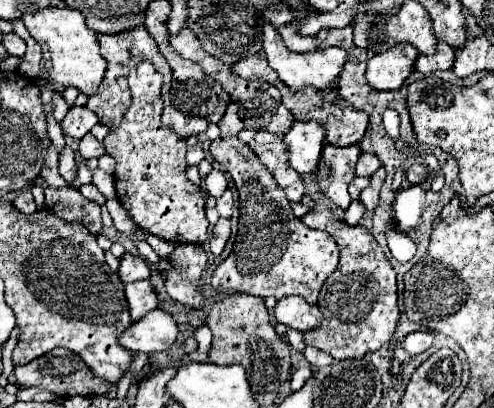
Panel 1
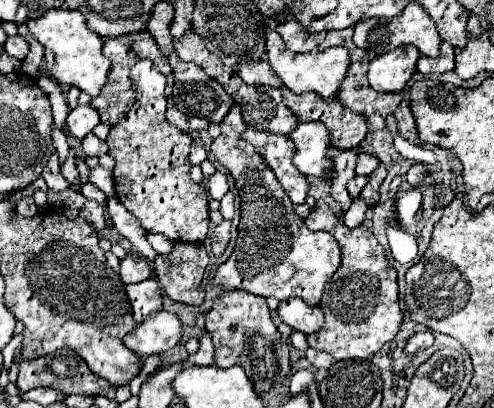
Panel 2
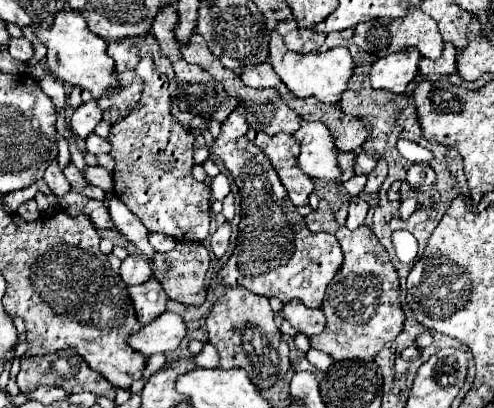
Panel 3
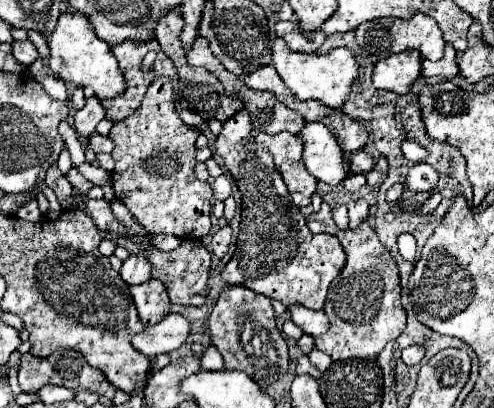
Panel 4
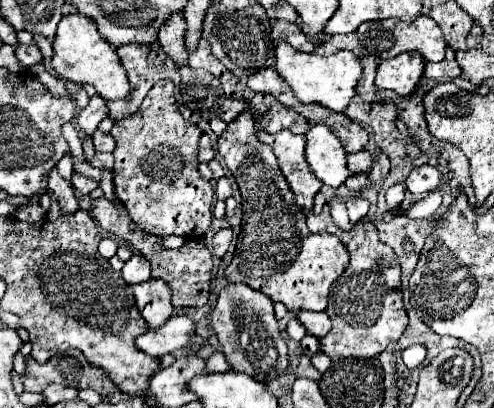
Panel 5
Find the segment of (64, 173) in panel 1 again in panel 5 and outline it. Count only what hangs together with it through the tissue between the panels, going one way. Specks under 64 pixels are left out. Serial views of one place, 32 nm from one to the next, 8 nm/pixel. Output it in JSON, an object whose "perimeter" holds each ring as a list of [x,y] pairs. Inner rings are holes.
{"perimeter":[[[74,172],[72,174],[72,186],[80,192],[80,194],[90,194],[94,188],[98,188],[98,182],[94,182],[94,180],[88,180],[88,178],[84,178],[82,174],[78,174],[78,172]]]}

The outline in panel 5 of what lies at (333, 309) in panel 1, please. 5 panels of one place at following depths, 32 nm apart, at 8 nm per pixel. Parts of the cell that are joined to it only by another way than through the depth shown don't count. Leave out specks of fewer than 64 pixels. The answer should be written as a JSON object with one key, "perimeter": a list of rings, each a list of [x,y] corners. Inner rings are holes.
{"perimeter":[[[324,204],[320,214],[310,214],[306,224],[312,232],[330,232],[342,240],[348,248],[350,264],[344,270],[342,278],[334,284],[328,296],[326,314],[332,320],[332,330],[328,336],[318,338],[320,348],[332,360],[342,358],[374,358],[380,354],[388,342],[394,342],[402,336],[408,326],[408,314],[402,306],[402,288],[400,288],[400,266],[398,258],[390,246],[378,240],[374,224],[364,218],[352,230],[340,230],[330,216],[330,206]]]}

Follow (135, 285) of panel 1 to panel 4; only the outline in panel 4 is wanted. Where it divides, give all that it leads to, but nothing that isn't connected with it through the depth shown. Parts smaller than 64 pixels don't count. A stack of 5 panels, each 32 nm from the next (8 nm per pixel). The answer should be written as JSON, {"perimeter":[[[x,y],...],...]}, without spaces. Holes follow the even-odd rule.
{"perimeter":[[[152,278],[150,282],[138,284],[138,286],[130,286],[130,294],[134,298],[138,316],[144,322],[144,326],[156,324],[170,312],[168,308],[170,298],[166,296],[166,288],[156,278]]]}

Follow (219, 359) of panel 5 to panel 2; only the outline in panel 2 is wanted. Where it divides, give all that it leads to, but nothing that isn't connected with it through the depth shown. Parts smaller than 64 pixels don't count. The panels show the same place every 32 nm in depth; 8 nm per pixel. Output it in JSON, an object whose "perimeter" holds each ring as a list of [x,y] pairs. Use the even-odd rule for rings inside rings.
{"perimeter":[[[204,330],[198,336],[198,340],[200,340],[200,348],[198,348],[196,354],[190,354],[188,356],[188,364],[202,364],[202,366],[214,364],[214,360],[212,360],[212,340],[210,340],[208,332]]]}

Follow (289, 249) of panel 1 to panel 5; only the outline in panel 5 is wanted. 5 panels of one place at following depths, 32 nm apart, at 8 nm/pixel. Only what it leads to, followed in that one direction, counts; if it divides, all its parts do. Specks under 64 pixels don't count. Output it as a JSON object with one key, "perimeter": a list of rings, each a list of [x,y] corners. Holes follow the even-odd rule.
{"perimeter":[[[242,112],[236,120],[228,122],[216,148],[242,194],[242,230],[234,258],[224,270],[224,278],[228,282],[246,282],[250,288],[264,292],[270,300],[282,302],[290,312],[300,308],[322,312],[328,304],[332,282],[348,266],[344,244],[334,234],[312,234],[306,228],[306,218],[294,204],[272,148],[256,138],[250,112]]]}

